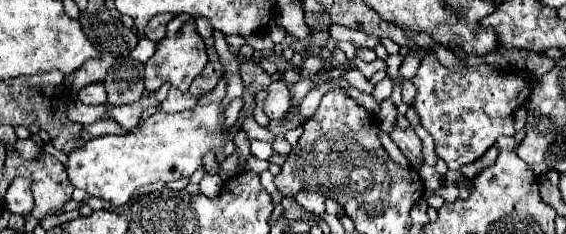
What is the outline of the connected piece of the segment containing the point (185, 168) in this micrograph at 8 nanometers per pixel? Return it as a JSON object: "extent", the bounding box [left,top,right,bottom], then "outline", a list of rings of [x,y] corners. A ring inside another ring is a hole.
{"extent":[68,102,234,206],"outline":[[[210,102],[210,104],[196,104],[190,110],[178,112],[178,114],[166,114],[158,110],[150,118],[142,122],[140,128],[122,134],[122,136],[100,136],[90,140],[82,150],[74,150],[74,154],[68,156],[68,178],[76,188],[82,188],[88,192],[88,196],[96,196],[102,200],[112,202],[114,206],[126,204],[134,190],[138,186],[154,184],[154,182],[170,182],[170,180],[180,180],[192,176],[196,170],[200,170],[204,164],[204,156],[208,152],[224,152],[224,156],[234,154],[234,144],[232,144],[232,134],[228,128],[224,128],[224,102]]]}

